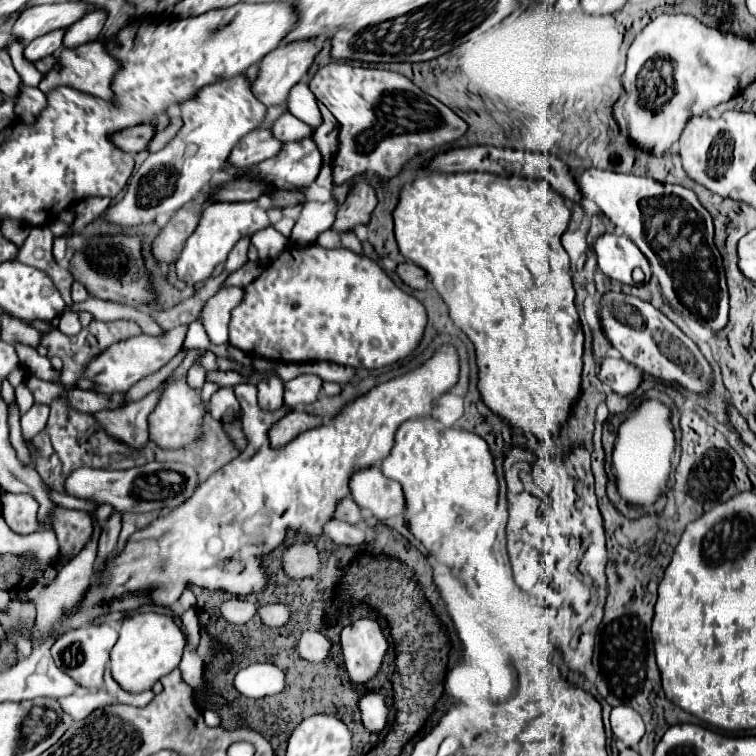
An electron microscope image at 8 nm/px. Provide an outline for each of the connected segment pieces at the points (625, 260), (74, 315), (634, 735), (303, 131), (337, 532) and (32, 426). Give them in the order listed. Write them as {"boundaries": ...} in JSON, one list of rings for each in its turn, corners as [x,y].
{"boundaries":[[[[604,234],[594,242],[594,252],[598,258],[598,268],[612,280],[618,280],[622,284],[634,284],[632,270],[642,268],[646,274],[646,282],[650,280],[650,262],[642,252],[638,252],[638,246],[628,240],[626,236],[614,236]]],[[[74,310],[64,312],[64,314],[60,316],[60,326],[58,326],[58,330],[60,330],[62,334],[68,334],[68,336],[70,336],[70,334],[78,334],[78,332],[82,330],[78,312],[74,312]]],[[[620,704],[612,708],[610,714],[610,724],[612,724],[612,732],[630,748],[636,748],[642,734],[644,734],[644,722],[638,716],[638,712],[634,712],[634,708]]],[[[284,112],[276,124],[274,124],[274,136],[278,140],[284,140],[284,142],[292,142],[292,140],[300,140],[304,136],[310,134],[310,126],[302,124],[296,116],[292,116],[290,112]]],[[[330,518],[324,524],[324,536],[334,540],[336,544],[346,544],[346,546],[362,546],[366,540],[370,540],[370,536],[364,528],[354,526],[354,524],[346,524],[336,518]]],[[[34,404],[24,416],[21,416],[20,424],[24,440],[32,440],[39,432],[44,430],[48,420],[48,406]]]]}

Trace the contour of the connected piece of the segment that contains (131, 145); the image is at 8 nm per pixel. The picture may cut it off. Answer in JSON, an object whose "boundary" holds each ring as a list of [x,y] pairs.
{"boundary":[[[140,124],[140,126],[128,128],[126,132],[118,132],[116,144],[126,152],[136,154],[136,152],[142,152],[148,148],[154,134],[156,134],[156,128],[152,124]]]}

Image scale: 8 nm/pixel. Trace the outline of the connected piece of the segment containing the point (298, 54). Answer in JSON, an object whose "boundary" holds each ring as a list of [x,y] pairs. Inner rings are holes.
{"boundary":[[[308,40],[308,42],[290,42],[290,44],[280,44],[280,48],[272,50],[270,54],[264,56],[264,60],[260,62],[258,68],[258,78],[252,82],[252,94],[262,100],[262,104],[266,108],[270,106],[282,106],[286,108],[288,104],[288,96],[290,90],[306,76],[314,56],[318,52],[316,40]]]}

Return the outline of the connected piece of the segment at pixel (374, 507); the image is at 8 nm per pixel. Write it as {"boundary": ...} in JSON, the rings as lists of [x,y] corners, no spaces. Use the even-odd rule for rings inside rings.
{"boundary":[[[378,466],[356,470],[350,476],[350,494],[362,510],[378,520],[400,516],[404,512],[402,486],[382,476]]]}

